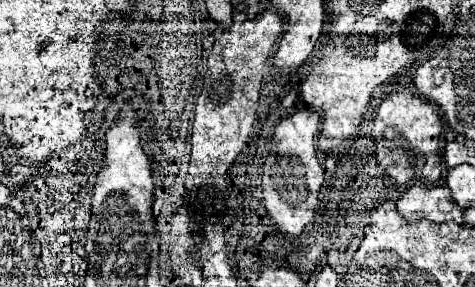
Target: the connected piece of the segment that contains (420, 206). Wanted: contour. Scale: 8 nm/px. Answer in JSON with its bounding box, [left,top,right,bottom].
[396,184,458,222]

